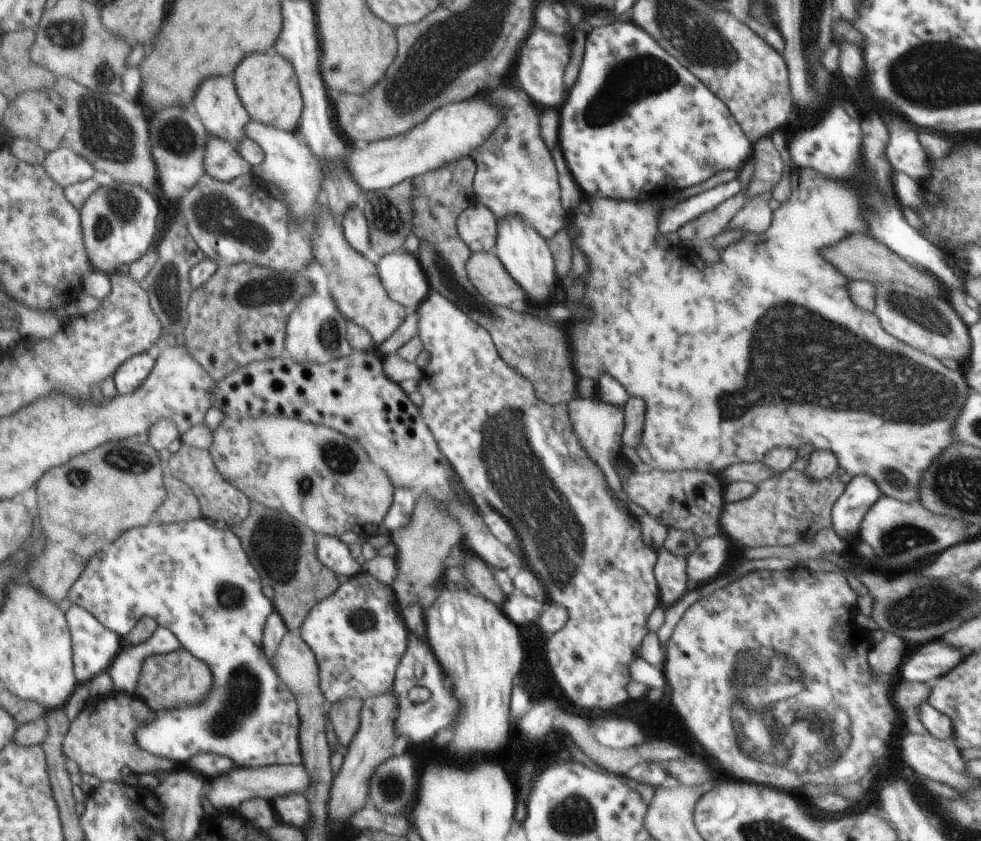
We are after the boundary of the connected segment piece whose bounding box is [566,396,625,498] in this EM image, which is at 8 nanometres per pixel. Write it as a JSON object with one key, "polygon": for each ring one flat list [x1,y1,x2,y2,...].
{"polygon":[[597,396,590,399,575,398,566,404,569,408,569,415,573,422,573,429,577,437,581,440,581,445,587,450,589,457,599,464,603,470,605,477,611,484,612,490,621,498,624,497,622,481,618,476,613,462,622,453,622,435,625,431,625,409,622,407,615,407,612,403,607,403]]}

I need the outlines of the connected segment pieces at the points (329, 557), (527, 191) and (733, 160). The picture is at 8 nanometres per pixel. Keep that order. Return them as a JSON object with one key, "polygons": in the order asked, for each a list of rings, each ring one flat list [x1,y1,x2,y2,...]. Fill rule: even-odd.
{"polygons":[[[326,535,319,542,319,557,324,564,332,567,338,574,351,579,362,572,361,565,356,561,350,546,339,537]],[[498,88,494,92,494,98,502,108,506,110,505,121,494,131,491,136,475,151,472,151,471,158,477,166,473,178,473,196,478,204,487,206,494,214,497,222,518,217,528,225,535,227,537,231,547,240,552,238,566,222,566,211,560,203,560,186,558,185,558,171,550,154,549,148,544,144,540,132,540,118,534,110,532,102,526,94,514,92,512,88]],[[614,22,590,30,578,78,569,92,557,137,571,175,590,198,668,198,668,194,678,194,684,184,690,188,717,172,739,171,752,156,752,144,724,101,638,24]]]}

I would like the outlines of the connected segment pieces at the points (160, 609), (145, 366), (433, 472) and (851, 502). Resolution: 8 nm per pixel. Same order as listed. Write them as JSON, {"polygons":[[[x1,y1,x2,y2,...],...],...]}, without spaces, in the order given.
{"polygons":[[[198,519,195,521,181,523,162,523,157,520,148,526,129,530,127,533,120,535,115,543,106,544,106,548,99,551,93,551,93,557,87,564,86,570,82,573,79,581,71,590,70,600,74,605,80,605,87,608,96,615,96,618,105,624,108,628,115,630,118,634,126,636,136,628,136,622,140,622,144,617,156,618,160,627,166,627,174,631,174,634,182,641,184,648,190,650,198,658,208,663,215,674,215,687,207,700,197,707,182,707,172,711,159,712,159,717,150,725,139,730,137,737,140,744,146,750,152,750,154,754,164,754,170,758,176,758,178,762,186,764,190,762,194,756,204,754,204,752,218,752,224,756,234,758,240,766,254,766,254,768,262,768,262,766,272,766,272,764,298,764,304,763,303,743,302,743,302,726,303,719,299,709,299,702,295,698,295,694,278,679,278,674,272,666,271,658,267,655,264,646,265,628,268,619,276,611,275,601,270,600,264,594,263,575,252,564,250,555,247,553,242,539,237,535,233,528,227,528,220,524,211,523,208,519]],[[148,351,130,357,115,374,117,390,122,394,130,394,139,389,154,370,157,361]],[[354,351,350,356,327,365,310,365,299,363,292,355,286,353,280,358,256,361,238,369,236,374,227,378,226,382,217,382,213,395,216,397,217,406,228,417,241,419,262,415,284,415,304,422,325,424,355,438,359,445,367,450,371,461,389,474,396,488,410,489,416,499,420,495,428,495,433,501,444,505,463,528,466,544,485,564,502,571,529,568,525,558,514,554,507,544,491,533,484,518,476,510,476,506,470,509,457,498,457,493,451,486,451,478,456,472,452,470,449,460,444,456,442,448,431,433,420,410,421,406,416,406,416,402,412,402,412,398,404,393,404,386,392,382,387,374,384,374,384,358,380,358,380,354,375,354,373,351]],[[854,475,832,509,833,528,849,544,860,535,861,524,883,492,870,478]]]}

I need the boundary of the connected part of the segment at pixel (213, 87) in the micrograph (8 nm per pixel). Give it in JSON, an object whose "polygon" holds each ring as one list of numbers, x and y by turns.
{"polygon":[[214,76,214,78,204,80,204,86,200,86,200,90,196,92,194,104,196,104,210,135,225,138,236,144,240,144,246,137,249,137,247,126,252,120,251,112,239,93,234,76]]}

